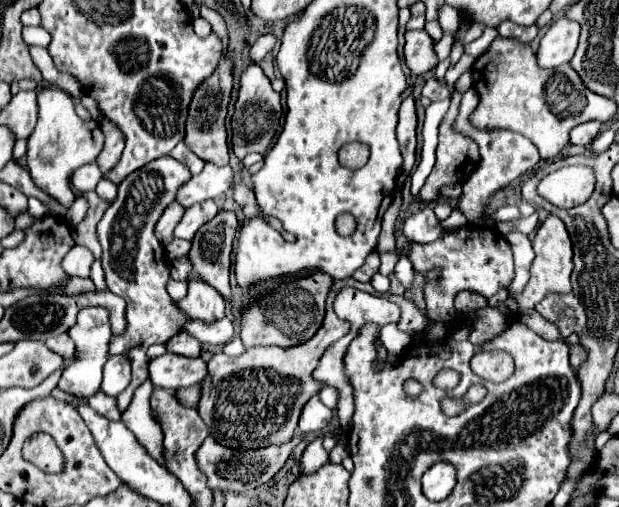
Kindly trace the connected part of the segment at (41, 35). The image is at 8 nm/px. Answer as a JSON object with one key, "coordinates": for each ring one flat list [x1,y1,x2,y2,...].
{"coordinates":[[23,26,23,40,27,46,49,46,51,34,41,26]]}

